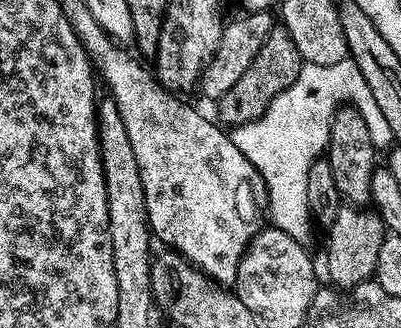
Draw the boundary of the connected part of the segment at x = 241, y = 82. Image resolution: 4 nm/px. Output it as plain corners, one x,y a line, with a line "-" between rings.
282,27
271,29
269,39
265,39
261,51
257,51
253,63
249,63
247,70
241,74
241,79
237,79
237,83
233,83
233,87
229,87
229,91
219,97
218,120
224,126
234,127
257,119
269,107
269,103
273,103
273,99
277,99
277,95
281,95
281,91
293,83
293,79
297,79
304,64
301,51
297,51
297,43
293,43
289,31

